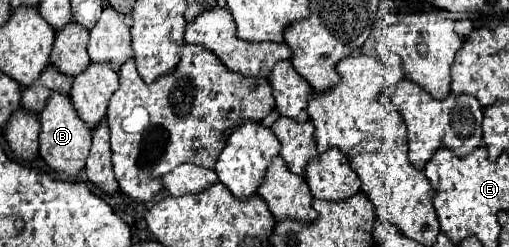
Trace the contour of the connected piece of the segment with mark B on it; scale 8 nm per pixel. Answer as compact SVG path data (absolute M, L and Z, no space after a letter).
M53 93L49 97L47 107L41 111L39 121L41 121L39 155L45 159L45 163L55 173L61 173L65 177L75 177L85 167L85 159L87 159L89 147L91 147L91 131L75 113L75 107L71 105L69 97L65 97L61 93Z

